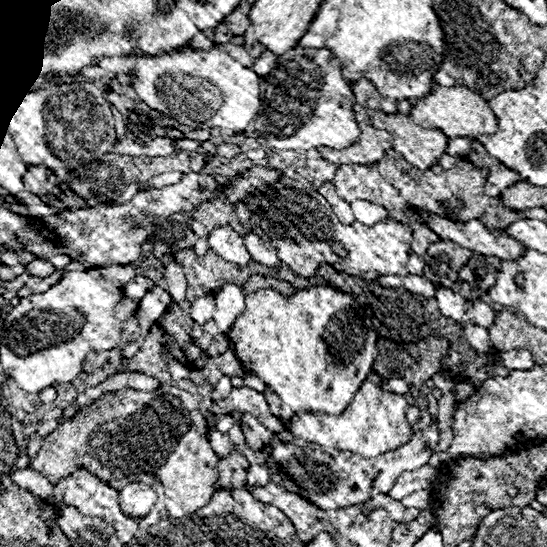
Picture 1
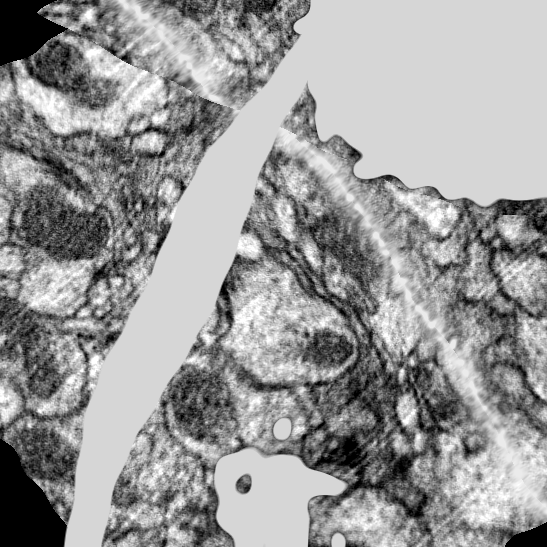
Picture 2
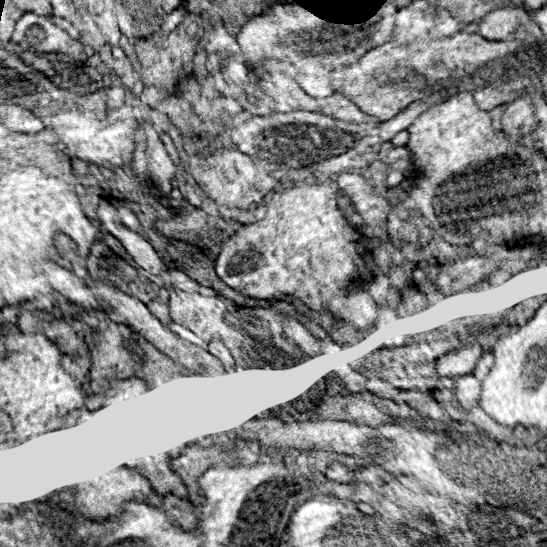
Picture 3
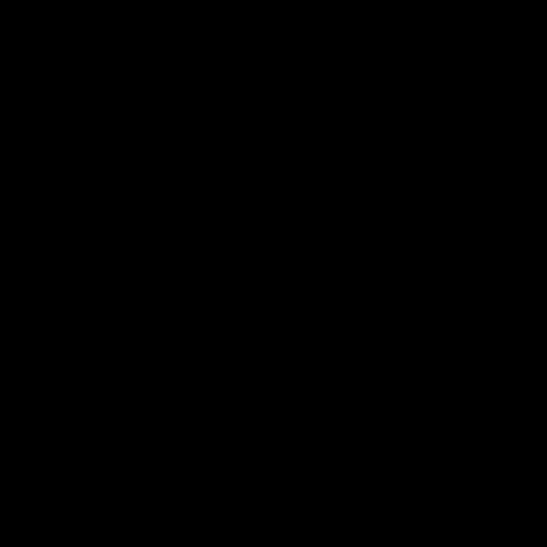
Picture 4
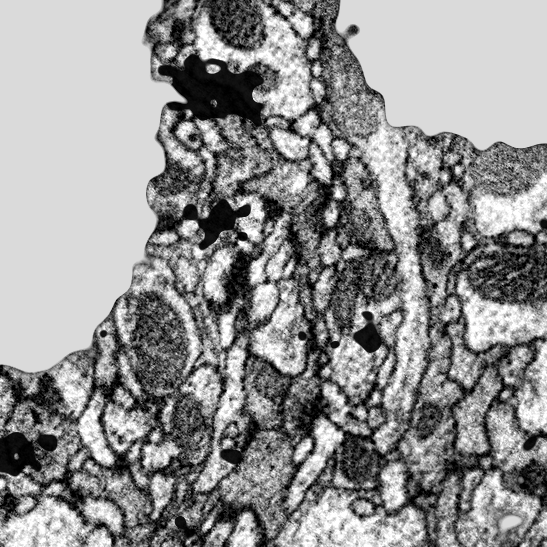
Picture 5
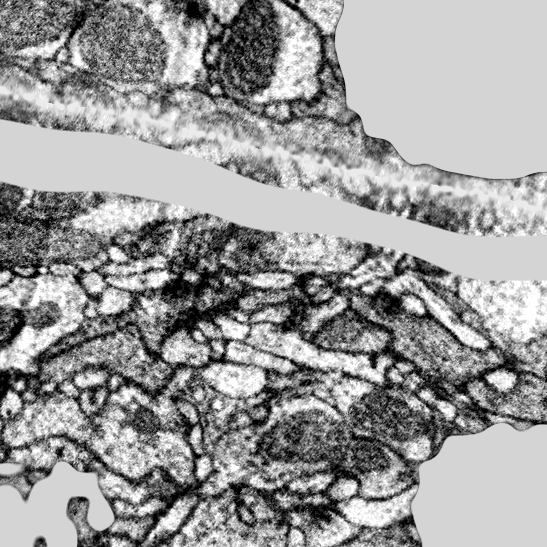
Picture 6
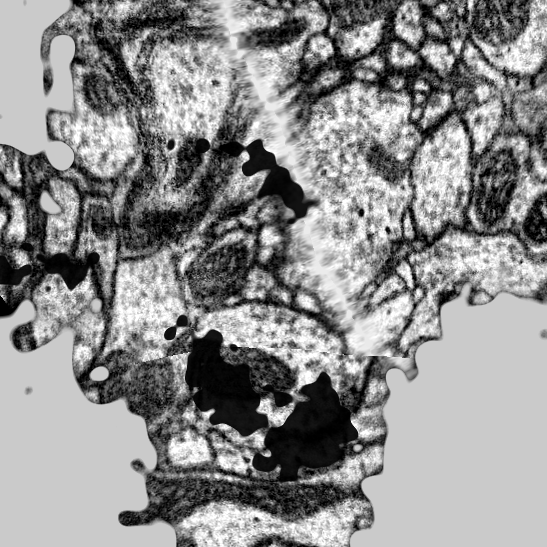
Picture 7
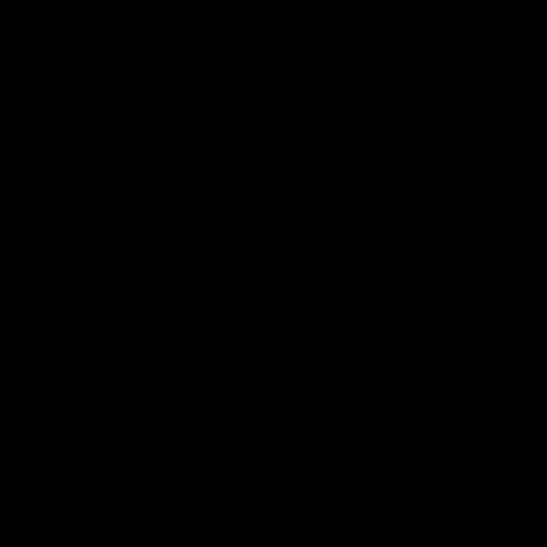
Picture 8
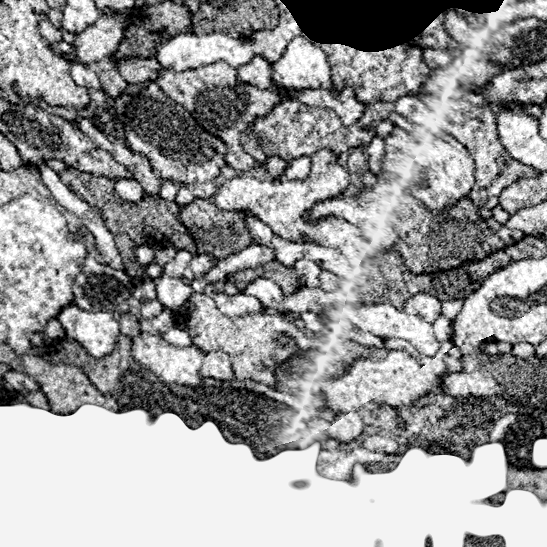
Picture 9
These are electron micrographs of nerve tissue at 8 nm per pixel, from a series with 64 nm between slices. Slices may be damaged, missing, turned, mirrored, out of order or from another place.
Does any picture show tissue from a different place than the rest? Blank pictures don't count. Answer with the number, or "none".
7

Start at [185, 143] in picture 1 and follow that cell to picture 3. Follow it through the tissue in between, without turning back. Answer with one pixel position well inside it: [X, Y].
[344, 492]

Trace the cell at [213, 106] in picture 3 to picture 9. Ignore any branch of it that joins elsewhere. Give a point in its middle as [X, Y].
[258, 72]

